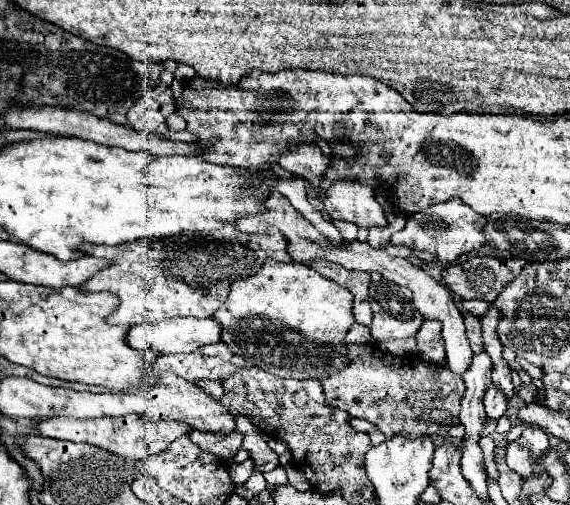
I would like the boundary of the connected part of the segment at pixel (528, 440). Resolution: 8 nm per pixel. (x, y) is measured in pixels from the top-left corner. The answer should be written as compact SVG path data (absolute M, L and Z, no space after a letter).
M528 425L522 433L522 437L518 439L518 443L532 449L532 455L538 457L540 453L544 453L544 449L548 449L548 435L546 435L544 429Z

